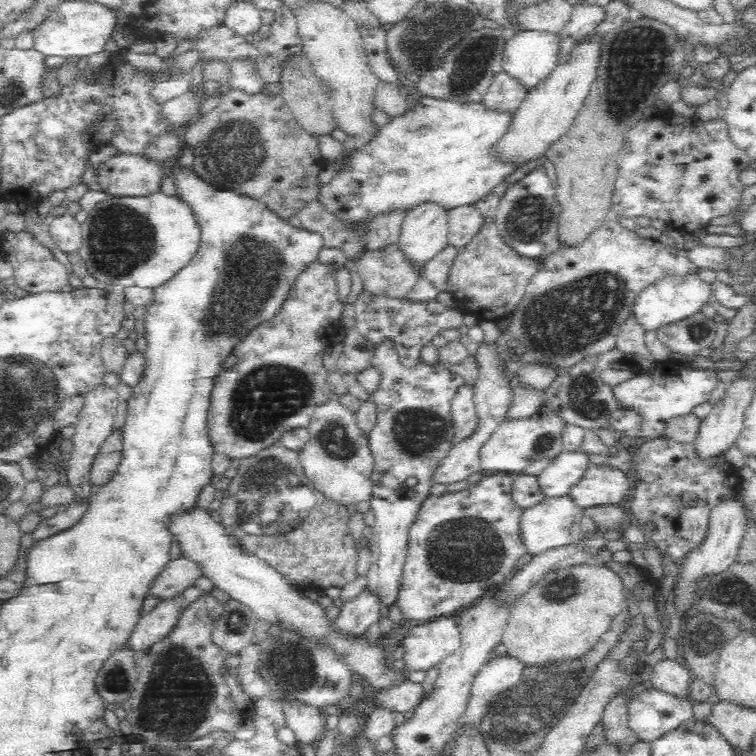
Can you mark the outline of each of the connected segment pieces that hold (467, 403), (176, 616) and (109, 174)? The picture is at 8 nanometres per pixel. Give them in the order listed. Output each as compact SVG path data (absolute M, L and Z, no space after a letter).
M462 385L451 402L453 418L454 442L466 442L478 428L479 418L475 411L473 389L469 385Z
M182 591L163 598L149 612L141 612L128 643L136 652L142 653L164 640L178 626L188 606L188 600Z
M140 154L110 155L94 168L96 183L112 197L147 196L158 192L159 180L165 176L164 164Z

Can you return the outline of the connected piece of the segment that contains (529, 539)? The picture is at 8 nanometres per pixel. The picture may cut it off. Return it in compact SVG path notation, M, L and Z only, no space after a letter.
M566 495L560 498L545 498L540 504L521 509L517 522L518 536L525 553L538 556L549 548L556 548L577 541L584 533L581 526L581 509Z

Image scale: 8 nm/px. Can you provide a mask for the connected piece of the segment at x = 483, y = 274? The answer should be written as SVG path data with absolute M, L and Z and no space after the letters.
M485 222L474 240L466 244L454 258L448 280L450 283L448 292L454 295L468 319L477 322L500 321L522 300L525 286L529 278L536 273L536 268L538 268L536 259L519 256L502 239L494 222Z

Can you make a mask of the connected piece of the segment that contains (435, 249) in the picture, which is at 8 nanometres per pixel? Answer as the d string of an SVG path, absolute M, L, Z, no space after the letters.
M421 205L404 215L397 249L410 271L421 274L448 246L447 237L446 212Z

